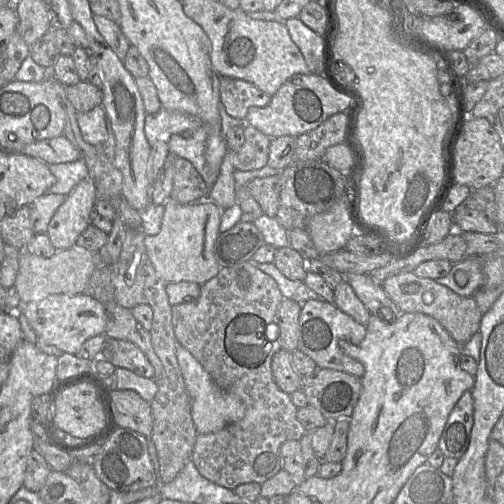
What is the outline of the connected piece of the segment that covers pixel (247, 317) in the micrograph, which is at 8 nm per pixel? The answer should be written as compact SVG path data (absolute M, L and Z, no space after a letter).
M249 261L233 267L221 268L220 272L214 278L201 285L200 296L194 303L172 306L172 325L178 343L185 349L187 349L193 355L193 357L203 366L203 368L209 373L218 388L220 388L224 392L236 395L243 401L246 406L245 415L241 420L227 425L226 427L215 432L198 434L191 456L191 462L194 463L198 472L204 478L230 490L235 489L241 484L250 482L256 482L262 485L268 479L272 478L282 469L282 458L280 454L281 445L288 440L300 440L301 437L305 433L307 433L306 429L302 426L302 424L296 417L298 409L292 403L290 395L280 390L276 385L271 369L272 358L278 351L281 350L281 345L279 336L277 339L270 340L266 336L266 330L269 325L277 324L277 308L283 299L284 297L280 292L276 281L271 276L261 271L255 263Z

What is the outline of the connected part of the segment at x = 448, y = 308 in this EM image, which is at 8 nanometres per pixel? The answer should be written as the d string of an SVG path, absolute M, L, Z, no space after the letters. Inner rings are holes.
M408 272L388 277L382 287L401 313L422 313L436 319L461 347L480 329L482 313L474 298L461 297L436 280Z

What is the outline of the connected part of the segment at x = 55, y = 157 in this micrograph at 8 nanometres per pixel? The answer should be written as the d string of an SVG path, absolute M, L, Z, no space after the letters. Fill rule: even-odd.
M63 134L28 144L20 153L39 159L48 165L74 162L82 158L81 152Z

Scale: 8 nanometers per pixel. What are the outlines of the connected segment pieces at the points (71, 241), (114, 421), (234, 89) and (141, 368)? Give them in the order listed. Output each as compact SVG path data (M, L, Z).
M87 177L66 196L48 224L45 234L55 250L61 251L75 246L79 235L91 225L95 203L94 180Z
M103 389L102 402L112 429L125 428L150 438L153 415L150 402L134 390Z
M220 77L220 103L233 118L246 121L250 107L264 107L271 96L245 80Z
M107 338L100 357L115 367L128 369L139 376L153 379L155 369L144 353L132 342Z

